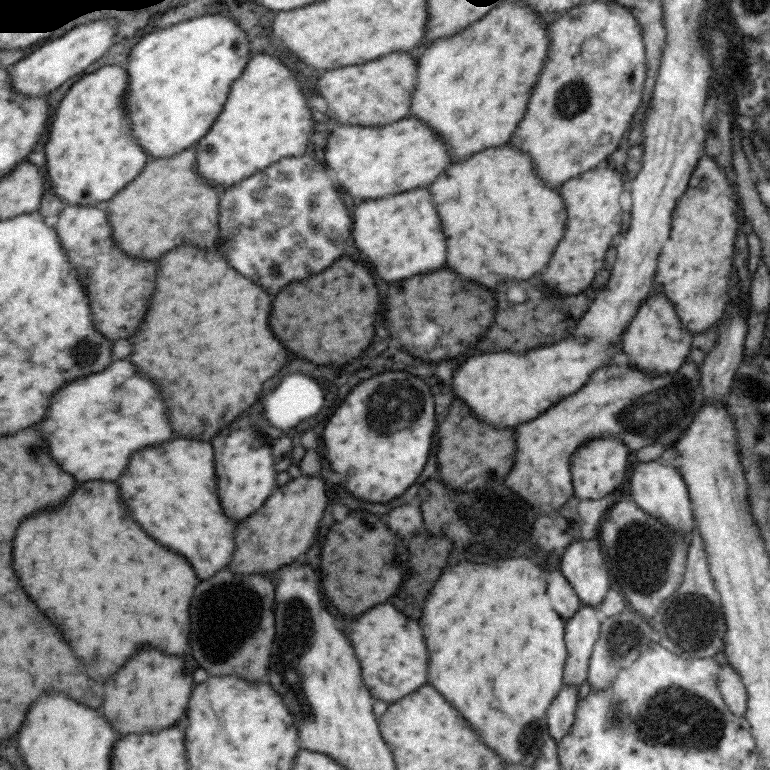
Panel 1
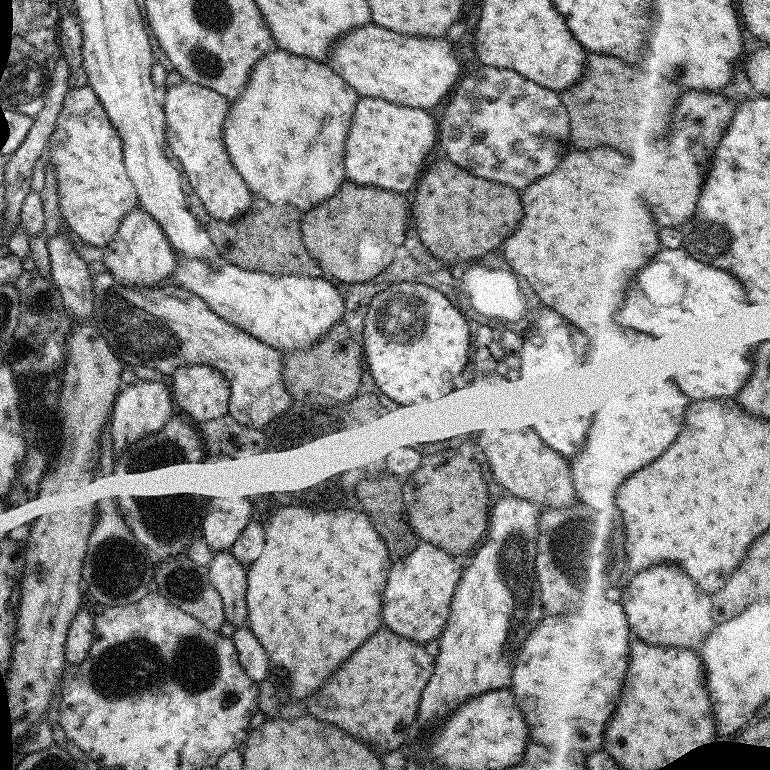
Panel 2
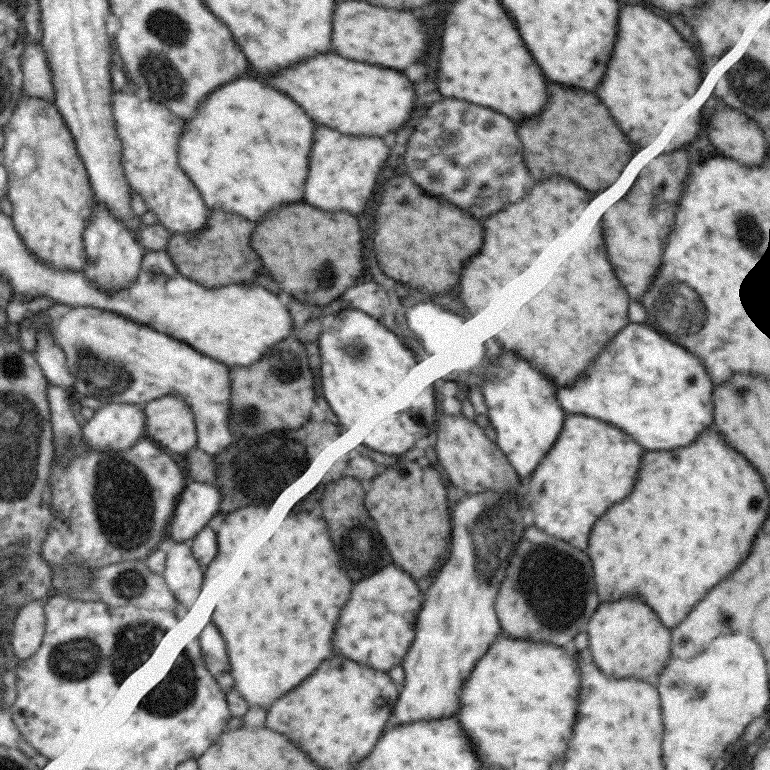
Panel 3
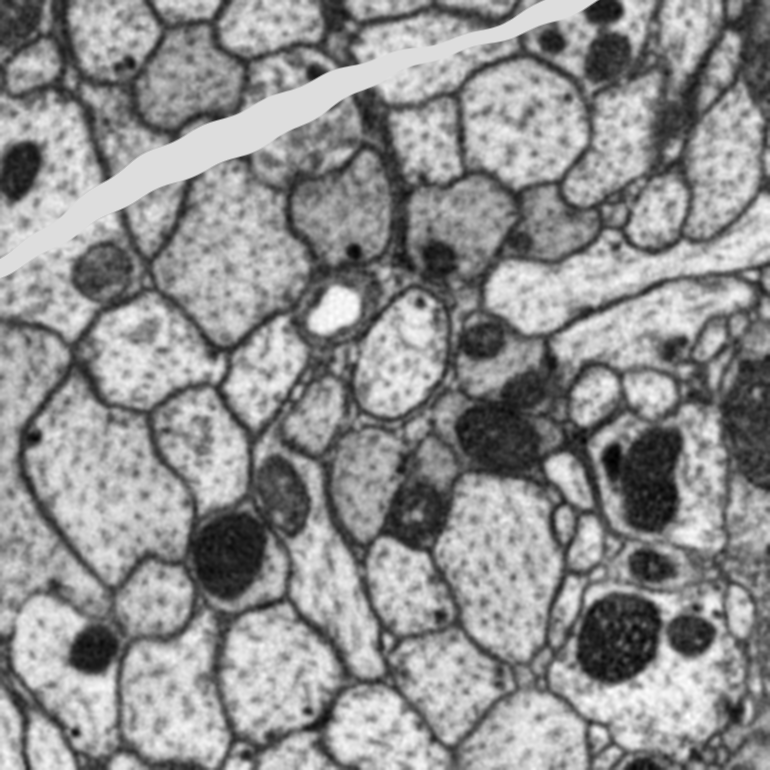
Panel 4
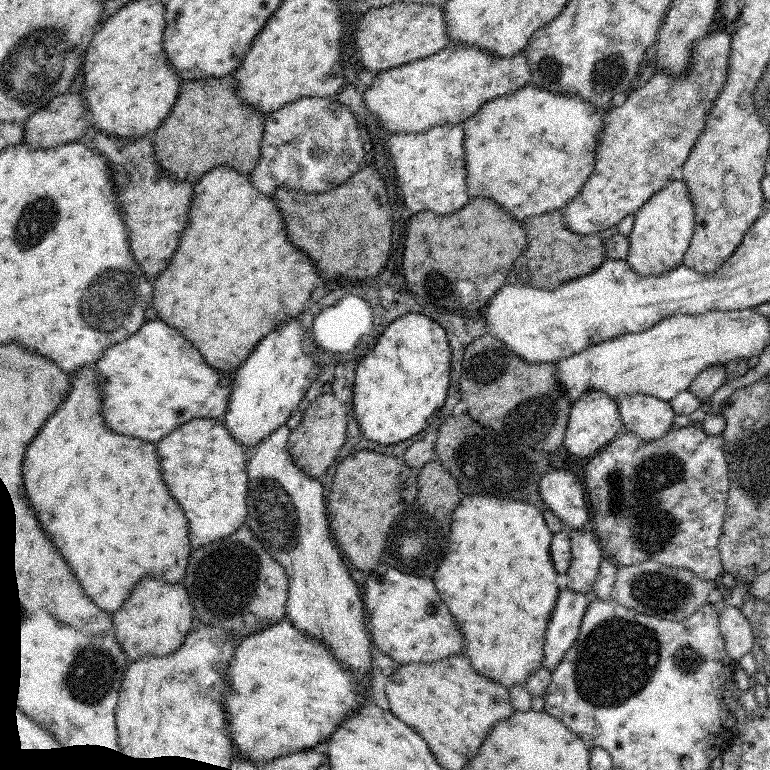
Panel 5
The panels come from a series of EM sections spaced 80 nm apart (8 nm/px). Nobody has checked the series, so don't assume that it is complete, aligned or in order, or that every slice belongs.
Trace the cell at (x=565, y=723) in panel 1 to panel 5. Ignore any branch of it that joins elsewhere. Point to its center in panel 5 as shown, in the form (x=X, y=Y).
(x=562, y=625)

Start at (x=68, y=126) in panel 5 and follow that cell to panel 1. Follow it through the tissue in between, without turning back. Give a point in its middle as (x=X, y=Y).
(x=18, y=194)

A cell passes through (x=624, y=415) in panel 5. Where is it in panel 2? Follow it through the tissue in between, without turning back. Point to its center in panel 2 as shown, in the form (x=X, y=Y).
(x=145, y=409)

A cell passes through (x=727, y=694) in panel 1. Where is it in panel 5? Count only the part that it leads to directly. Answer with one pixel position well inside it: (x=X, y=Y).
(x=736, y=632)

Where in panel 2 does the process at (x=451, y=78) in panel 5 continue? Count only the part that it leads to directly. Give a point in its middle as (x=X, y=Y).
(x=416, y=72)

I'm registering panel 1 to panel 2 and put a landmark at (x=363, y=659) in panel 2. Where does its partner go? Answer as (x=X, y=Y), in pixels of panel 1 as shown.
(x=450, y=717)

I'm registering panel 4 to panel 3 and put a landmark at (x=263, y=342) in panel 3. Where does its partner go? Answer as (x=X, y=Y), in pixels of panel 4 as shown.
(x=501, y=320)

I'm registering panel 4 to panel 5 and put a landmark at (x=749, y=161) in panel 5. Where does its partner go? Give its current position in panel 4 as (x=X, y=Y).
(x=755, y=139)

